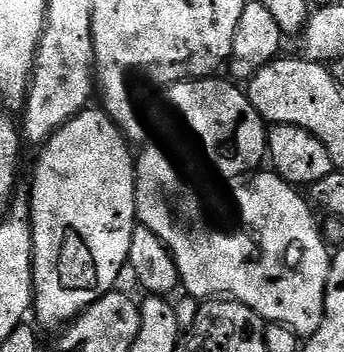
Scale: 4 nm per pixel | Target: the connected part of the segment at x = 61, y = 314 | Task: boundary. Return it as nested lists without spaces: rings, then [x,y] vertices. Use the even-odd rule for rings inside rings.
[[[86,107],[68,121],[63,123],[40,146],[41,154],[33,165],[33,186],[29,189],[27,200],[29,202],[29,223],[33,227],[33,309],[37,317],[45,325],[64,326],[66,323],[78,317],[88,305],[94,305],[103,295],[114,292],[113,284],[119,276],[119,271],[129,263],[131,251],[131,235],[137,221],[137,208],[135,207],[133,191],[133,167],[134,154],[129,154],[130,142],[119,131],[117,124],[109,118],[105,110],[100,107]]]

